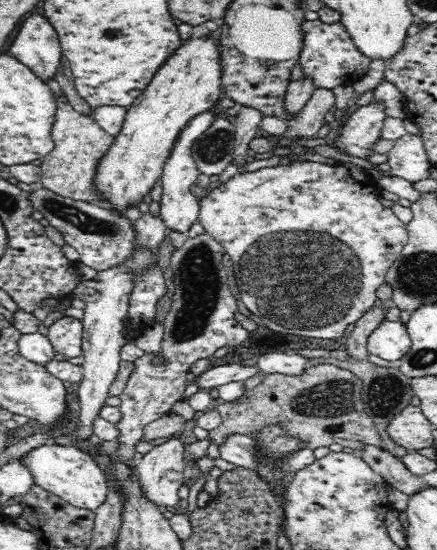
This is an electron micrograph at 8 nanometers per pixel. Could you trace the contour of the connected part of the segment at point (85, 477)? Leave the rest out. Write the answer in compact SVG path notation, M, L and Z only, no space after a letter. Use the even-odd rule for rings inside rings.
M42 444L26 453L21 459L22 464L30 470L35 485L70 502L79 509L94 512L106 501L110 489L106 474L101 468L98 468L94 459L90 458L87 452L78 449L76 445Z

